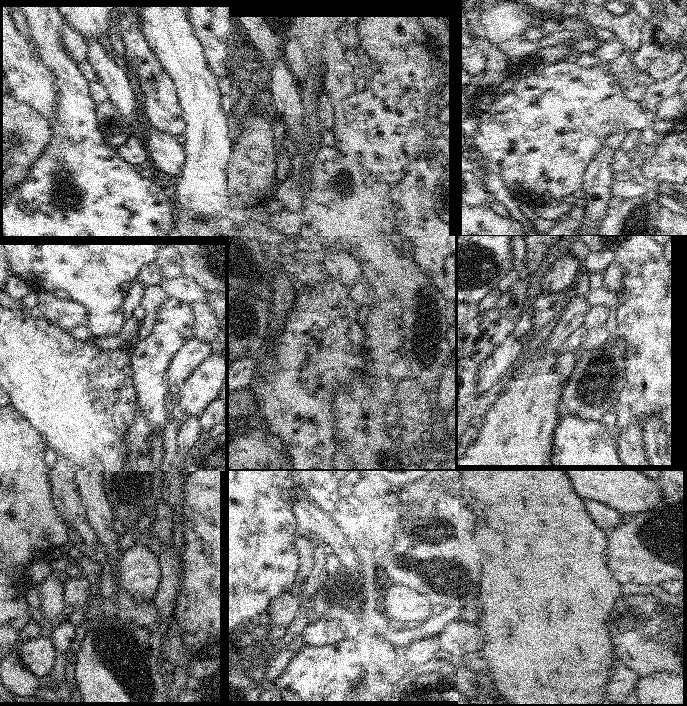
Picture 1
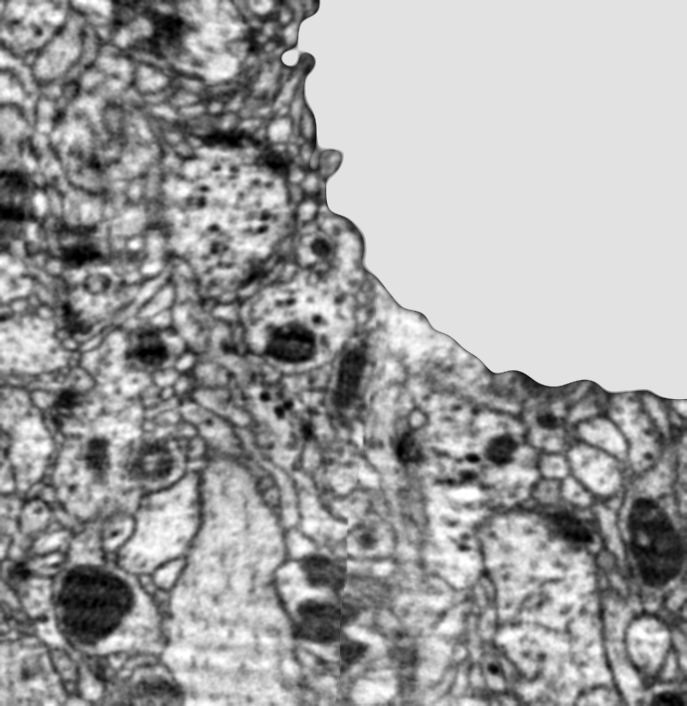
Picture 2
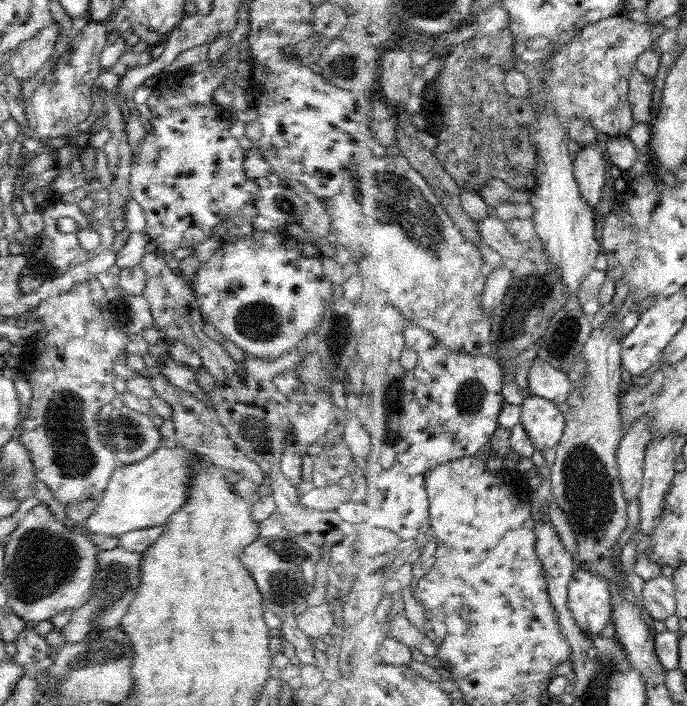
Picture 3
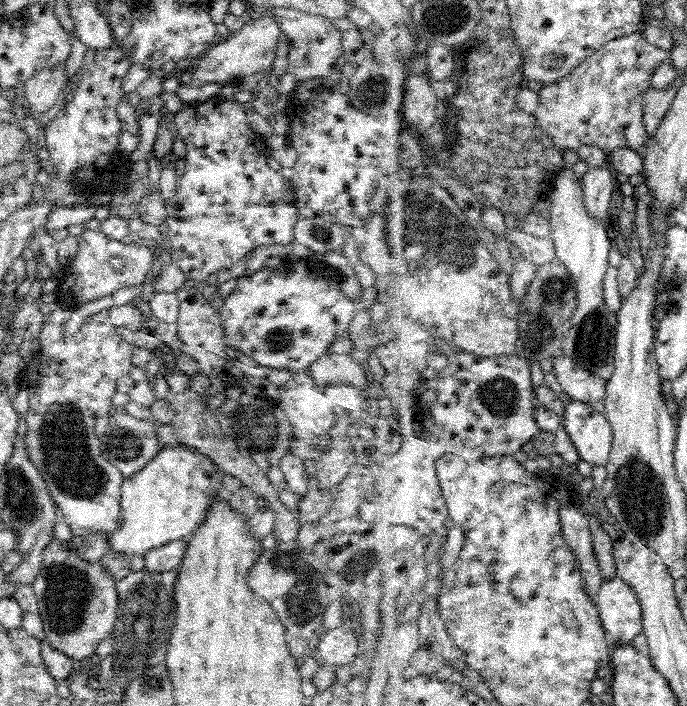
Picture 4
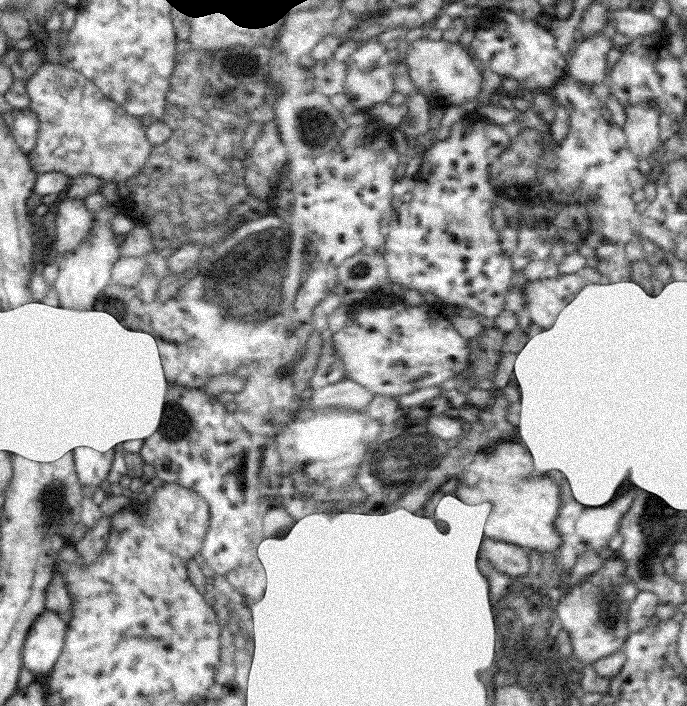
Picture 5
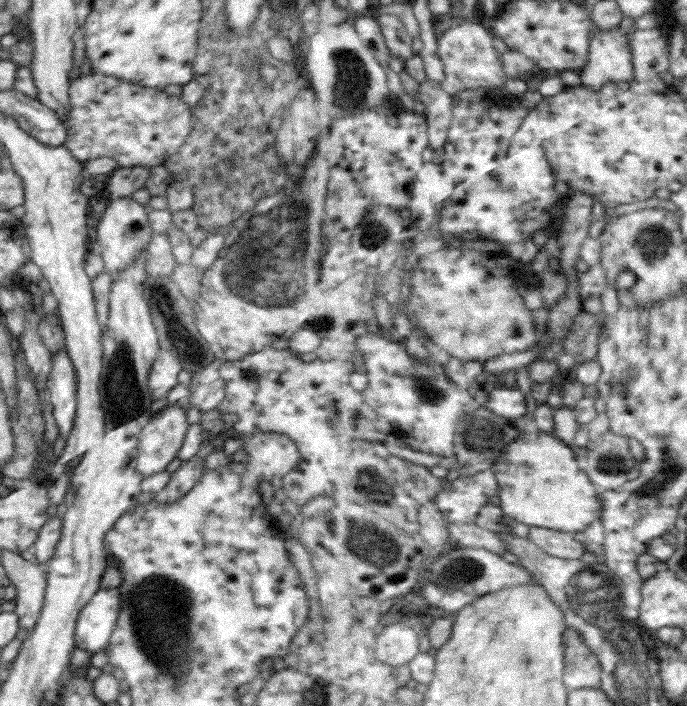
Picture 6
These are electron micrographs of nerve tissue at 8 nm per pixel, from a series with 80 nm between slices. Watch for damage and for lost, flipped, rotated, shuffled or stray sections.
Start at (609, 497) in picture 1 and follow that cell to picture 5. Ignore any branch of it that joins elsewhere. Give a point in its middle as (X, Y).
(507, 495)

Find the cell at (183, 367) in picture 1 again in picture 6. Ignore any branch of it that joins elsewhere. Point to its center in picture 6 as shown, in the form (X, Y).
(162, 376)

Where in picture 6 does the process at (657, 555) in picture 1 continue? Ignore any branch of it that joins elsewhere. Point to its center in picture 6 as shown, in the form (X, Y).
(671, 604)

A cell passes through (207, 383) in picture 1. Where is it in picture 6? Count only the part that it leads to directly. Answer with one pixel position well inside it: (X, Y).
(159, 443)

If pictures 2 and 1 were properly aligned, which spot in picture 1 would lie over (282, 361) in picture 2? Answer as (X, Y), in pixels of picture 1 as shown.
(488, 283)

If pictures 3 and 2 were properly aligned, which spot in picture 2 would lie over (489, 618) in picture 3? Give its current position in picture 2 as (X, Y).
(553, 664)

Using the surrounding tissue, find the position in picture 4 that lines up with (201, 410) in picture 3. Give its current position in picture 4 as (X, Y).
(200, 412)

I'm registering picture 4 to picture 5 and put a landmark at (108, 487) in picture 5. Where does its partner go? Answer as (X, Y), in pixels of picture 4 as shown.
(574, 469)

